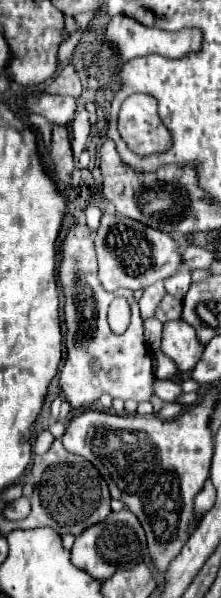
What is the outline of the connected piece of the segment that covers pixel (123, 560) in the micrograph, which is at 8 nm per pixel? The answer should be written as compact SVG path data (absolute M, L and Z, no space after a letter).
M121 509L119 513L109 513L103 523L91 525L83 531L71 549L71 563L79 569L85 569L95 579L109 579L119 569L131 569L133 565L147 561L147 541L145 531L139 519L129 511Z

